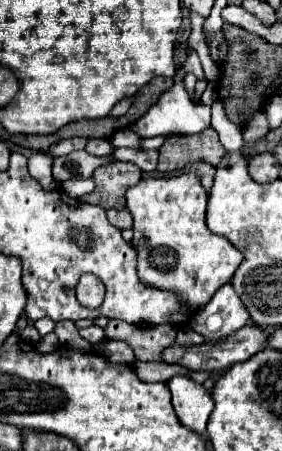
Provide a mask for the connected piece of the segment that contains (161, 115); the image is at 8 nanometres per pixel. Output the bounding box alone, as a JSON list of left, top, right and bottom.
[131,80,211,138]

